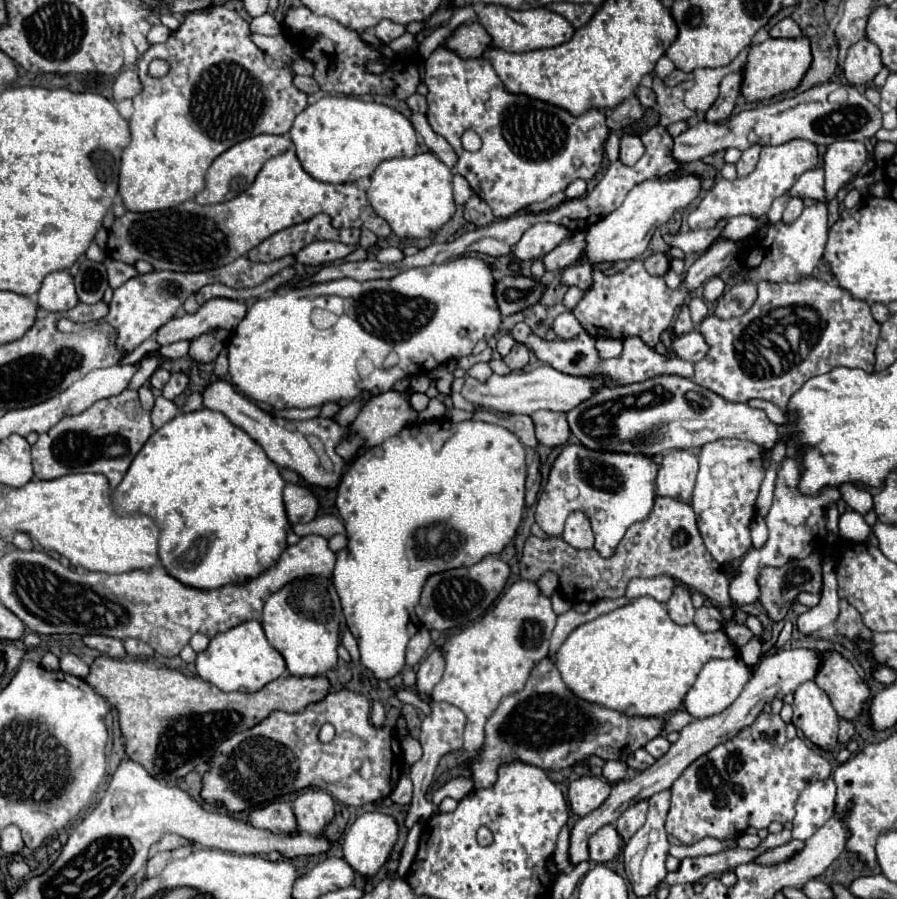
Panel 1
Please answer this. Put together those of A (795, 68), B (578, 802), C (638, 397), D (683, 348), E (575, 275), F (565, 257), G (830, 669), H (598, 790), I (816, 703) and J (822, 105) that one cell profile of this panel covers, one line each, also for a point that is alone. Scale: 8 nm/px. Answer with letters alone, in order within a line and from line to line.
A
B H
C
D
E
F
G
I
J

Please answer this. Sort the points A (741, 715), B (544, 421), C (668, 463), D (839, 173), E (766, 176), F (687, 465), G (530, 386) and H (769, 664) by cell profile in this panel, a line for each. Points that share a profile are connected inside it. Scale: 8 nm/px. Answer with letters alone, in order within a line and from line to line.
A H
B
C F
D
E
G

